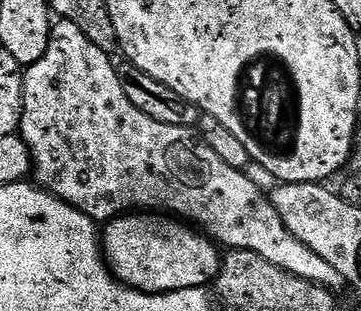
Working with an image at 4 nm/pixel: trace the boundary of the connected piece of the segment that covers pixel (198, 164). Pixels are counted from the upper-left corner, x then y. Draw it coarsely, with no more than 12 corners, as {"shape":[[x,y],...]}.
{"shape":[[51,27],[18,133],[99,224],[162,212],[332,292],[337,268],[192,127]]}

